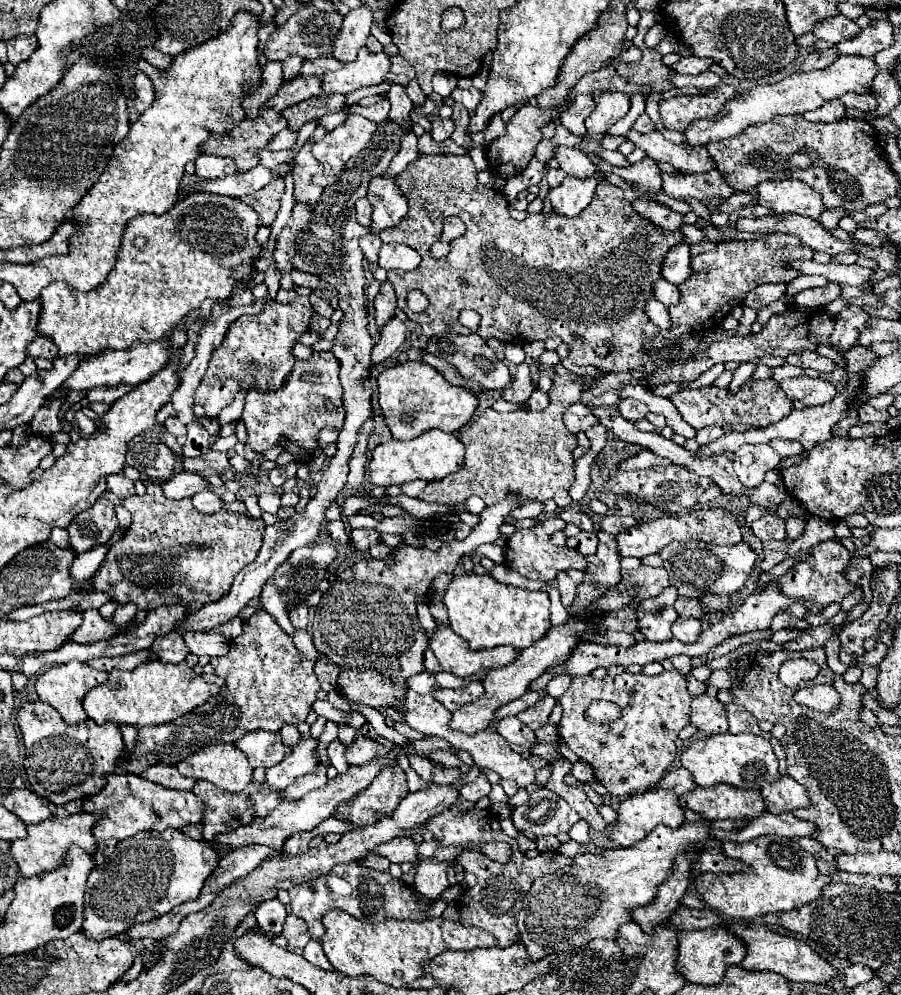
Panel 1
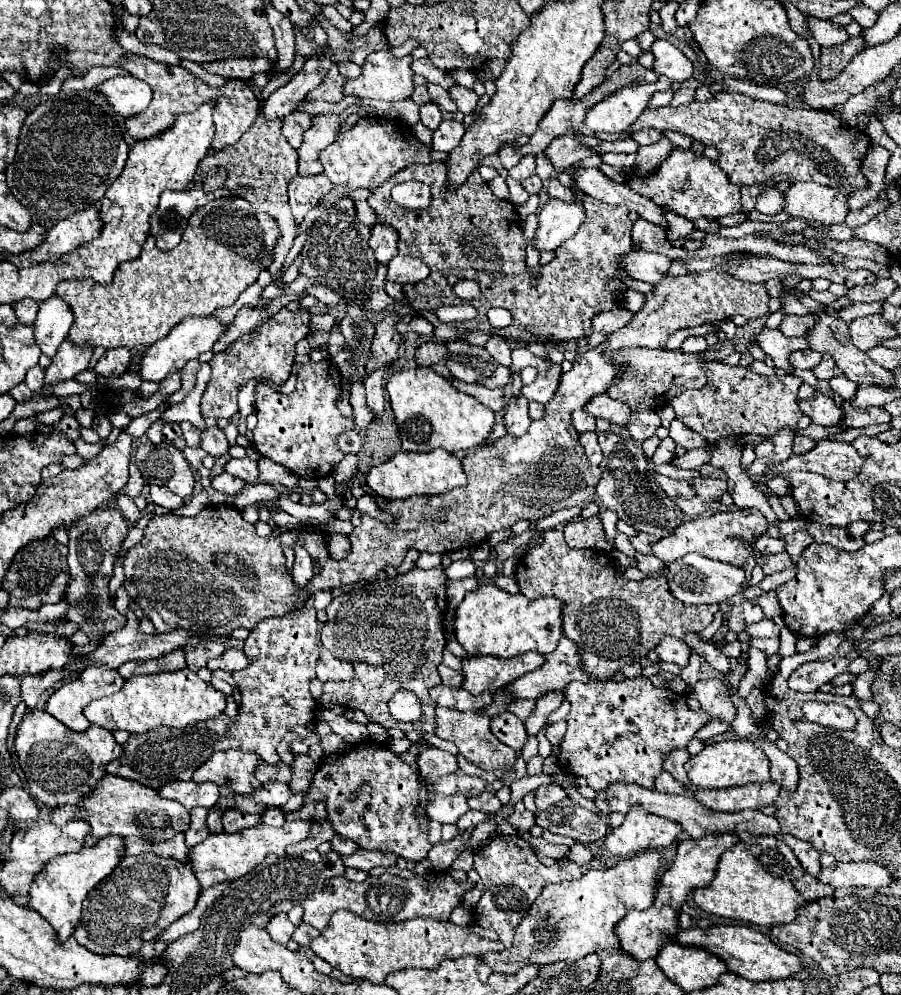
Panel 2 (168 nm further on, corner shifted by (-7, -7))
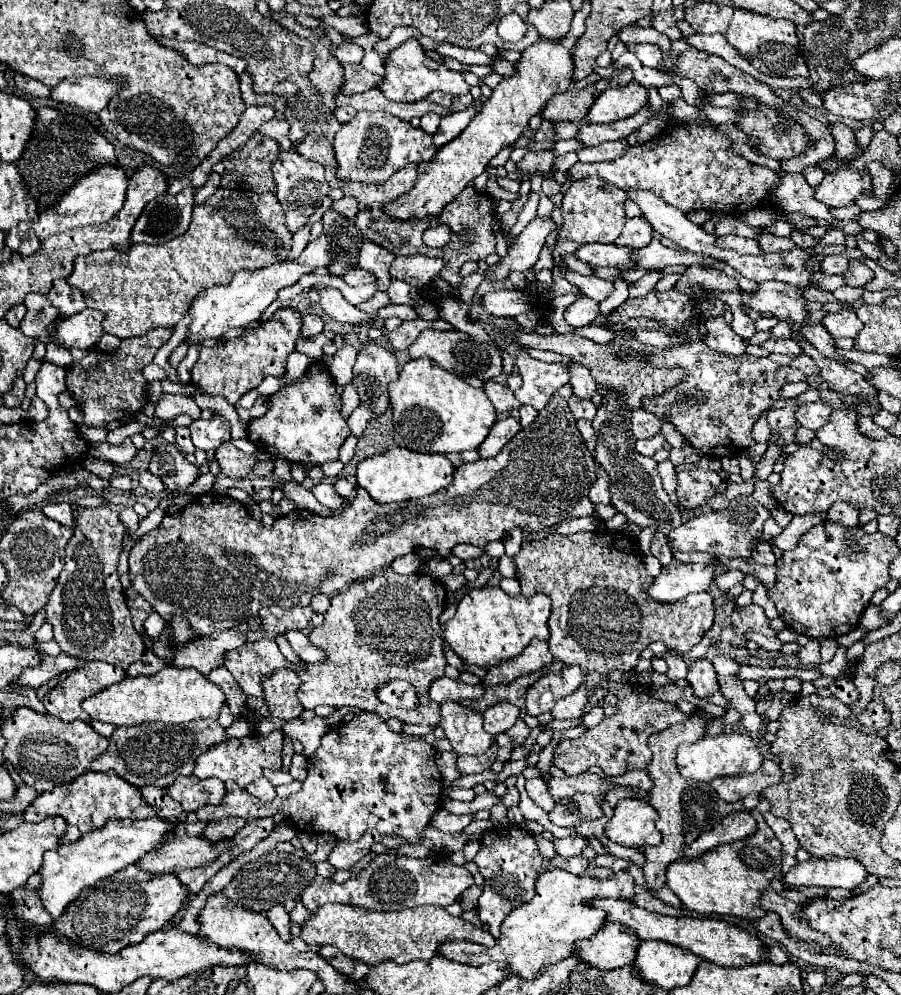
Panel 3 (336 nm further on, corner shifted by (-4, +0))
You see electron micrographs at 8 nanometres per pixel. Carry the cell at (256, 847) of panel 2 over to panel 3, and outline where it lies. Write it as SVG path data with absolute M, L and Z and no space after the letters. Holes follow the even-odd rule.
M169 838L159 850L147 852L139 864L151 874L175 874L181 868L199 868L231 850L233 840L209 842L203 838Z

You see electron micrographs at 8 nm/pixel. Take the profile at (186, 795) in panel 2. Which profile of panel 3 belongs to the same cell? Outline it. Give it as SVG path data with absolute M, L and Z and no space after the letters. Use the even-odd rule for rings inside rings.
M181 776L165 788L165 792L169 792L185 812L191 812L205 804L219 804L225 796L225 784L217 778L201 780L197 776Z

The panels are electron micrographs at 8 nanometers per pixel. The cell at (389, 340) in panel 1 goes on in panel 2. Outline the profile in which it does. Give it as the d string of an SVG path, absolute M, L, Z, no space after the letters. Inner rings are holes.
M388 367L376 371L376 375L368 375L368 379L364 381L366 387L366 407L380 417L384 411L384 385L386 385L386 377L388 377Z

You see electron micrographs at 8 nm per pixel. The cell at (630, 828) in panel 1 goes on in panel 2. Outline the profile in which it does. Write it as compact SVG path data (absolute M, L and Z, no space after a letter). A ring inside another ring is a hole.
M632 807L632 811L626 813L624 823L612 829L604 839L604 847L614 857L628 859L648 849L668 847L680 833L682 827L678 823L646 813L642 807Z

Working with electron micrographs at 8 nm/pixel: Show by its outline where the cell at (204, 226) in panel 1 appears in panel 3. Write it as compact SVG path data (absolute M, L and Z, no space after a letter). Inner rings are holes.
M217 188L203 204L193 210L191 226L185 234L173 238L167 244L133 244L129 252L101 250L75 258L73 274L67 284L81 290L89 308L105 312L103 330L117 338L133 338L159 326L175 326L185 314L191 300L205 288L215 284L229 284L239 270L257 270L265 264L283 262L291 250L291 234L285 228L285 214L275 194L255 194L249 190Z

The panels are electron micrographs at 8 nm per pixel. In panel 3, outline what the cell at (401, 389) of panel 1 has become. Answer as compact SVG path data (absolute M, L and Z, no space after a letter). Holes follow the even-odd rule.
M409 360L399 378L389 384L395 444L427 454L447 454L477 448L495 422L495 408L483 390L463 382L459 376L443 370L435 360Z

